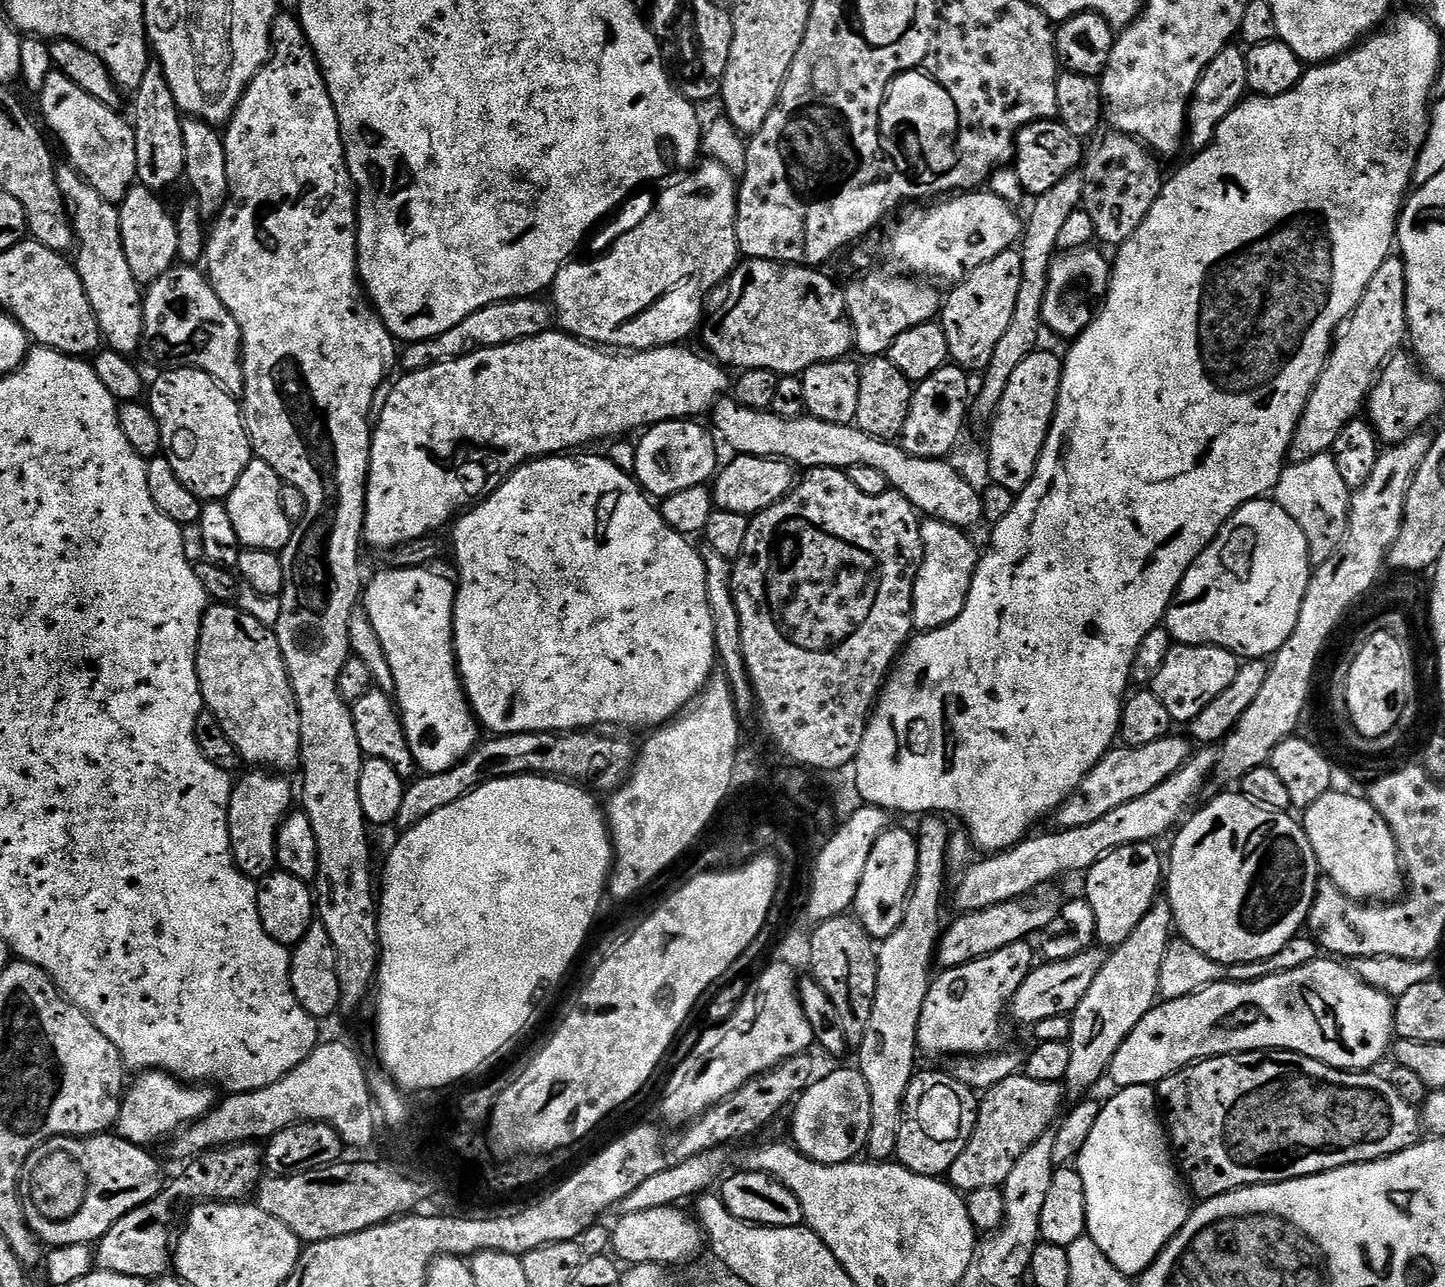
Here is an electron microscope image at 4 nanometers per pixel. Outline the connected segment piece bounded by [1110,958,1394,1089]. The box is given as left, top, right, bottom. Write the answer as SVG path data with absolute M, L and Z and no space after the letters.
M1318 958L1306 966L1298 966L1298 970L1290 970L1289 972L1274 974L1261 980L1251 980L1241 984L1231 982L1211 984L1186 998L1157 1003L1156 1007L1151 1008L1146 1014L1146 1018L1142 1018L1142 1022L1138 1022L1138 1026L1134 1026L1134 1030L1128 1035L1126 1042L1122 1042L1122 1046L1118 1046L1118 1054L1114 1054L1112 1059L1110 1080L1116 1083L1115 1087L1117 1089L1142 1086L1143 1084L1159 1086L1168 1076L1173 1076L1174 1073L1180 1072L1184 1068L1189 1068L1192 1064L1198 1063L1199 1060L1209 1060L1211 1056L1231 1056L1233 1052L1263 1052L1265 1050L1297 1052L1306 1058L1314 1058L1324 1064L1341 1068L1344 1072L1363 1072L1375 1069L1377 1067L1375 1064L1383 1062L1384 1055L1387 1052L1389 1055L1390 1049L1394 1044L1394 1000L1388 994L1380 992L1374 986L1370 986L1360 980L1360 977L1353 972L1353 969L1348 964L1347 966L1344 964L1347 963L1341 962L1336 958Z

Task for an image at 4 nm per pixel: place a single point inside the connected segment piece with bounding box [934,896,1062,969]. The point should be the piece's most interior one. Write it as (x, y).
(973, 935)

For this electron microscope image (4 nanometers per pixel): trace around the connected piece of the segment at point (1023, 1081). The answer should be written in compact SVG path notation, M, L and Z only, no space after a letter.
M1023 1074L1006 1078L1006 1082L987 1089L978 1104L974 1134L966 1142L966 1150L958 1154L958 1162L950 1166L947 1183L961 1194L1003 1186L1006 1178L1010 1178L1010 1170L1014 1170L1014 1162L1057 1123L1064 1096L1063 1083L1038 1082Z

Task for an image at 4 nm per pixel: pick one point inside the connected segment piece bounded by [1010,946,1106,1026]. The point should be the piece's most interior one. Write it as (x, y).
(1054, 990)

